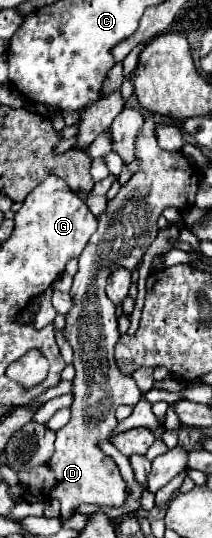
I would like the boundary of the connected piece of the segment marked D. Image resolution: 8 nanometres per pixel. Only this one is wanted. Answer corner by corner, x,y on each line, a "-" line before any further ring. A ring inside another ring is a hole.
146,119
144,127
140,129
140,135
136,139
136,157
142,161
140,171
136,171
132,175
132,179
120,189
120,193
108,201
108,209
106,213
98,219
98,229
96,233
90,237
86,249
82,251
80,259
78,259
78,273
74,275
74,285
72,285
72,299
74,299
74,307
70,309
70,313
66,315
66,337
70,347
74,349
74,369
76,369
76,377
74,377
74,403
70,407
72,411
72,419
68,421
68,425
64,425
60,431
56,431
56,451
52,455
52,459
44,465
38,467
30,467
26,471
18,471
18,481
22,487
28,489
40,489
48,499
56,499
60,501
60,515
62,517
70,517
72,511
82,505
82,503
92,503
92,505
102,505
102,507
122,507
126,503
126,481
122,479
118,465
114,463
112,457
108,457
102,449
100,449
100,441
106,441
114,427
118,425
114,411
118,405
134,405
136,399
140,399
140,389
136,387
136,381
132,377
120,375
116,361
114,361
114,345
116,339
120,337
118,333
118,323
116,323
116,307
114,303
108,299
104,285
108,275
116,269
116,267
126,267
126,269
134,269
136,263
142,259
144,251
148,249
148,245
154,241
154,235
158,233
158,217
162,215
162,211
166,207
176,207
178,211
194,205
196,199
196,173
194,167
186,167
186,157
178,151
164,151
158,147
156,139
154,139
154,121

